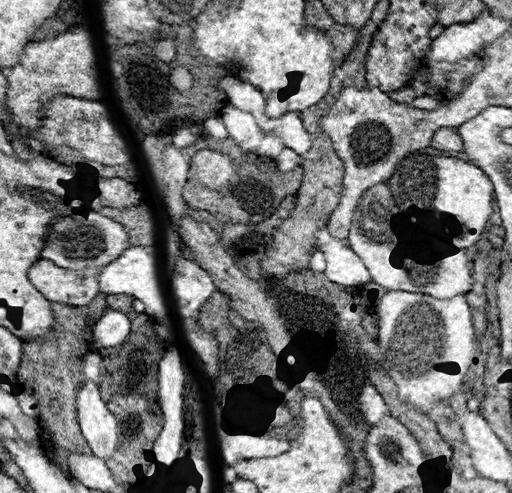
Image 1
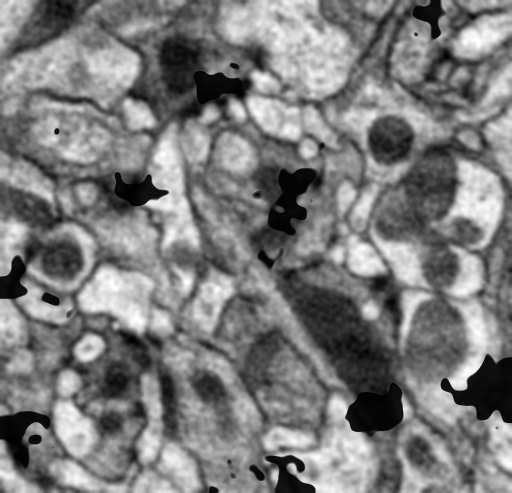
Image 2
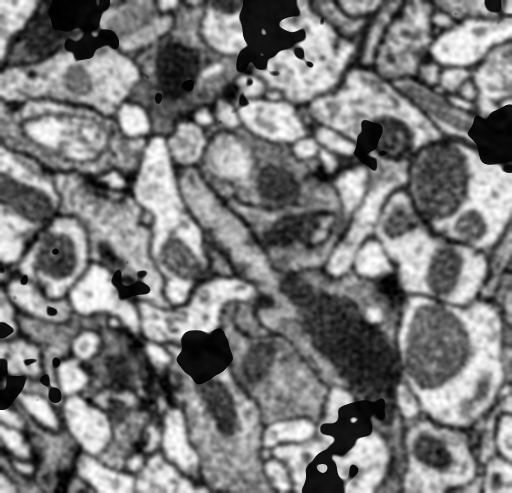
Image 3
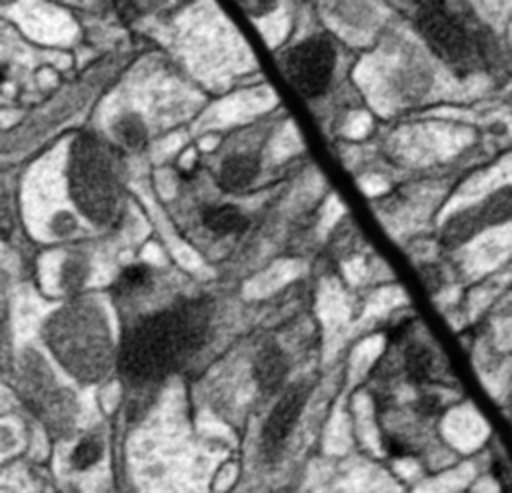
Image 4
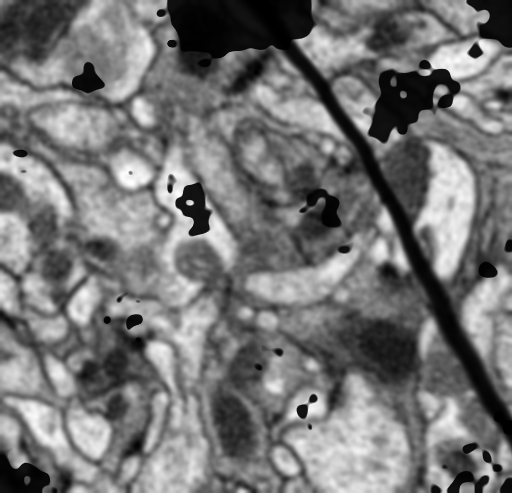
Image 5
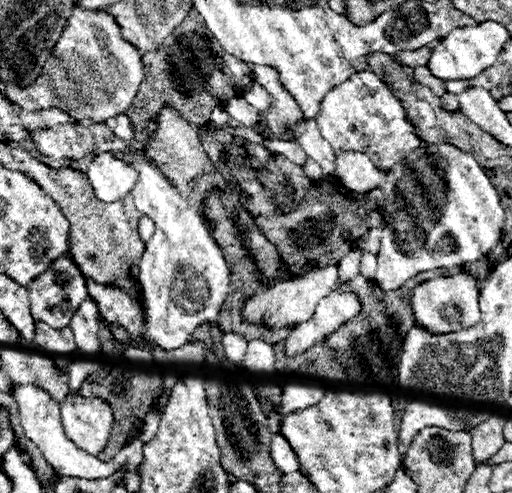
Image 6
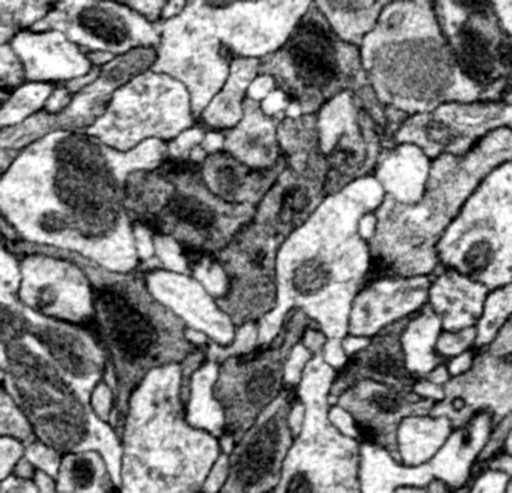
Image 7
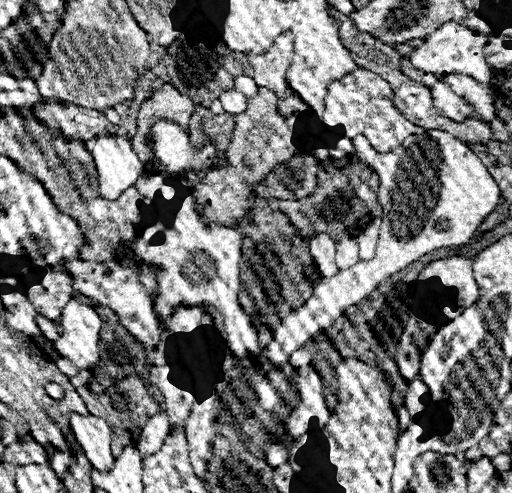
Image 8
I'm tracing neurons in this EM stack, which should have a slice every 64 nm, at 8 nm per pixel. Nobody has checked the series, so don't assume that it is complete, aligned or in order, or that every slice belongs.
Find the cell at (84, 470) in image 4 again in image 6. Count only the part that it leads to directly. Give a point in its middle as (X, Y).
(442, 464)

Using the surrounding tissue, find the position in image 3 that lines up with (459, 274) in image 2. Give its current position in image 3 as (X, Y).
(459, 276)

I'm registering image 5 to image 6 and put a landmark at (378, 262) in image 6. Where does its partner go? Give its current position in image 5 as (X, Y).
(391, 242)

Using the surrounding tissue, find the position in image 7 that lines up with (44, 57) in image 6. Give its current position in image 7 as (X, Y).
(451, 46)

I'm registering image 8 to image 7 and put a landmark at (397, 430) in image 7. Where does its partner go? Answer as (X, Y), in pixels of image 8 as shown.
(110, 431)

